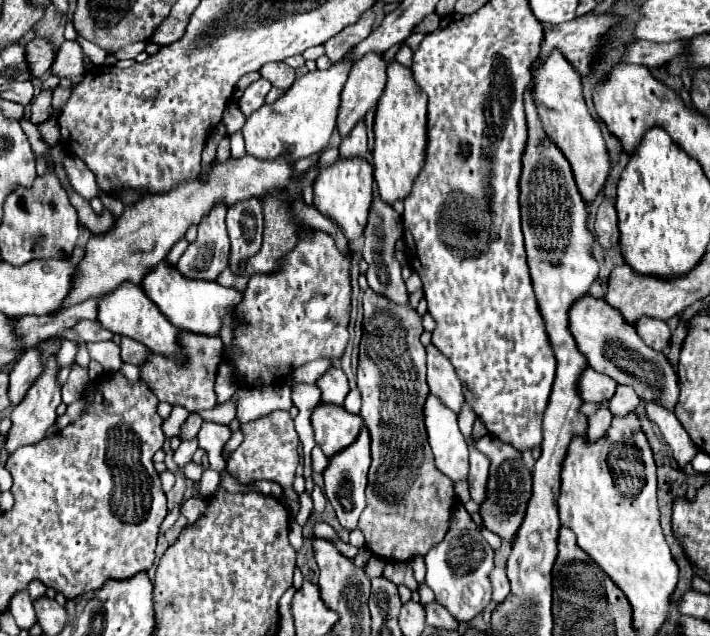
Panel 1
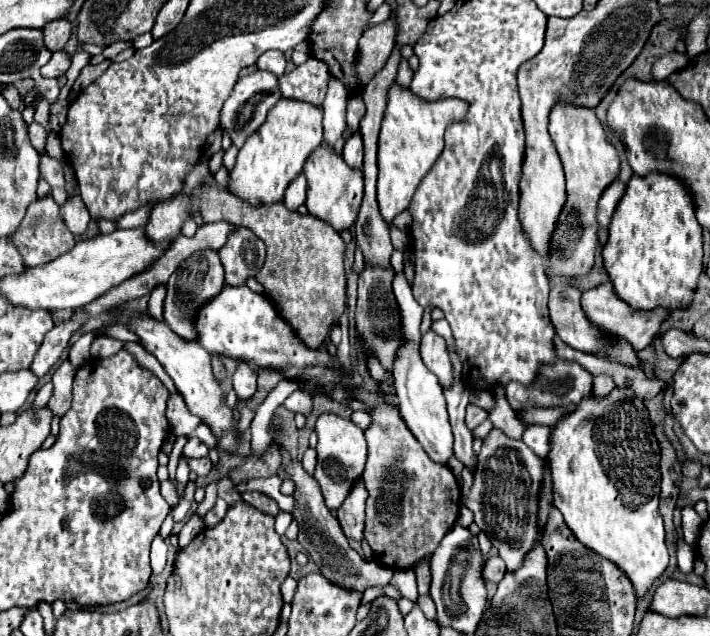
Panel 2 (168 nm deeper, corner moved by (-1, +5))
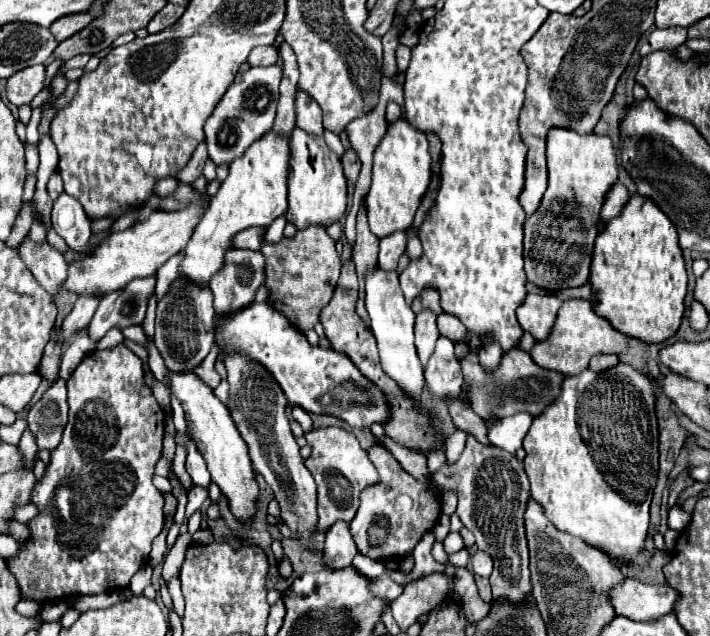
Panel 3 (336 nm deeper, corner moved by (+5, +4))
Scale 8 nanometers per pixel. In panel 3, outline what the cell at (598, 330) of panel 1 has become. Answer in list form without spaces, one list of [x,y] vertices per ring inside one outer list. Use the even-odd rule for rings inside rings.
[[[548,292],[528,294],[516,312],[518,322],[536,340],[548,338],[550,330],[556,322],[556,314],[558,314],[560,306],[562,306],[562,300],[556,294],[548,294]]]

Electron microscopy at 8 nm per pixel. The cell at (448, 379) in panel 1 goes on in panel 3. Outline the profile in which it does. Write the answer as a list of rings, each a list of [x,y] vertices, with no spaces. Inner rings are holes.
[[[424,310],[416,316],[416,348],[418,348],[418,356],[422,366],[426,366],[428,358],[434,352],[434,344],[438,340],[440,332],[436,328],[436,314]]]

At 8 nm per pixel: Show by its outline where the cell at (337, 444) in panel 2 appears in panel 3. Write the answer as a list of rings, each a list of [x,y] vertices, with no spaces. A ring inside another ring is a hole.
[[[316,428],[304,434],[304,438],[312,446],[306,468],[312,472],[318,486],[318,530],[328,530],[336,520],[350,522],[358,510],[358,494],[378,480],[376,468],[368,460],[366,450],[360,448],[358,438],[344,428]]]

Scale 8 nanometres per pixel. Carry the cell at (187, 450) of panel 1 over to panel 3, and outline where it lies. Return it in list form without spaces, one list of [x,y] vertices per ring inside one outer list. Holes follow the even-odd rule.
[[[176,432],[175,442],[186,447],[186,452],[188,452],[188,456],[186,456],[186,470],[188,470],[188,474],[192,476],[194,484],[208,488],[208,484],[210,484],[210,474],[208,474],[208,470],[206,470],[206,462],[204,462],[204,458],[202,458],[202,454],[198,454],[198,448],[194,446],[194,440],[185,434]]]

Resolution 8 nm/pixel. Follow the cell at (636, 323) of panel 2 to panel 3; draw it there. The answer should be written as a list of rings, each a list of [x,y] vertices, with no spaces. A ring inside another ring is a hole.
[[[570,298],[560,306],[556,324],[554,324],[548,340],[538,342],[530,350],[530,356],[542,368],[558,370],[566,376],[574,376],[574,374],[580,374],[582,370],[588,370],[592,356],[596,356],[596,354],[620,354],[628,348],[630,340],[632,340],[630,336],[614,330],[614,326],[610,326],[610,322],[606,322],[606,318],[602,318],[596,312],[592,300]]]

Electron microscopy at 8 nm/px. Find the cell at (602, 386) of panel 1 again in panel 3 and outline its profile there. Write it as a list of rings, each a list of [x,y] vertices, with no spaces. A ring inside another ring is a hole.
[[[518,348],[502,356],[502,362],[494,374],[482,370],[482,366],[478,364],[478,356],[474,352],[466,354],[460,362],[464,372],[464,382],[470,384],[472,410],[480,418],[490,418],[490,416],[506,418],[518,412],[528,412],[532,416],[538,416],[542,414],[542,410],[546,410],[546,406],[550,406],[558,398],[562,390],[562,382],[566,378],[556,370],[542,370],[542,366],[536,366],[536,362],[532,362],[526,350],[518,350]],[[528,380],[536,380],[536,382],[528,382]]]

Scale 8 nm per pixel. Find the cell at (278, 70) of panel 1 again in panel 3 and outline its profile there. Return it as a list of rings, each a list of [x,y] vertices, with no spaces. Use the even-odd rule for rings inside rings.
[[[258,46],[248,56],[250,66],[272,66],[276,62],[278,62],[278,48],[276,46]]]

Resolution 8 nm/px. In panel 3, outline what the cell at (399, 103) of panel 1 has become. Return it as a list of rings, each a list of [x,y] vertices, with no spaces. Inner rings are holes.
[[[398,118],[396,122],[388,124],[388,130],[374,152],[374,168],[368,196],[366,196],[366,212],[370,230],[384,238],[396,230],[406,230],[414,214],[420,206],[420,198],[428,190],[430,184],[430,152],[428,152],[428,138],[426,132],[414,128],[408,120]]]

